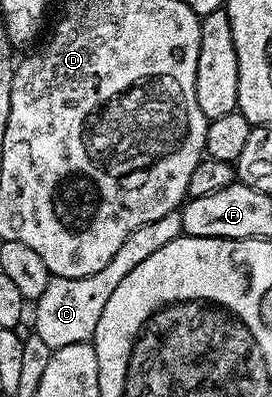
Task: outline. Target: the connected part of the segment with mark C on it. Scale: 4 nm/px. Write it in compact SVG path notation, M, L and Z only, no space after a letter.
M180 211L168 212L163 214L163 218L155 218L155 222L147 222L147 226L139 226L139 230L130 234L123 246L119 246L115 258L111 258L111 262L107 262L107 266L103 266L99 274L91 274L87 278L53 276L47 290L35 302L37 317L31 320L31 324L35 329L36 339L41 339L49 350L92 341L95 326L99 326L99 314L103 314L103 306L107 306L115 286L119 286L119 282L123 282L123 278L127 278L127 274L131 274L131 270L139 266L139 262L182 234Z

